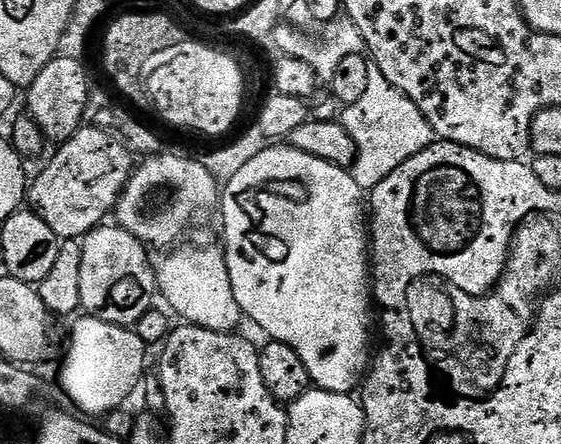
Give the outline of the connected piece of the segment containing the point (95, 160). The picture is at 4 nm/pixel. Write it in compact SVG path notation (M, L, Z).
M85 125L80 128L78 133L74 133L74 137L59 144L55 148L56 156L41 169L37 179L31 180L26 192L26 199L31 210L35 211L38 217L42 217L42 221L46 221L46 225L50 225L50 229L54 229L54 233L61 241L66 239L83 240L85 235L101 226L107 220L104 218L107 215L109 218L115 212L116 202L120 200L120 194L124 191L128 178L133 173L133 152L129 151L111 130L100 127Z

